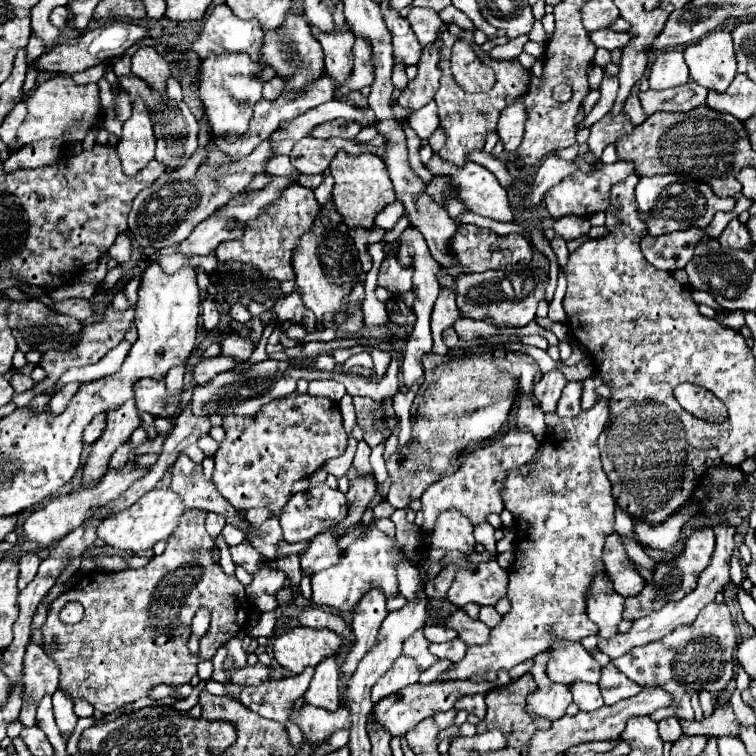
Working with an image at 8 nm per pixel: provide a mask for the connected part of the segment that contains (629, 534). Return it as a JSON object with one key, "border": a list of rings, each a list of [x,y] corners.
{"border":[[[617,508],[617,510],[615,510],[615,532],[617,532],[617,534],[621,534],[621,536],[625,536],[625,538],[636,540],[633,528],[635,528],[633,520],[631,520],[623,510],[619,510],[619,508]]]}

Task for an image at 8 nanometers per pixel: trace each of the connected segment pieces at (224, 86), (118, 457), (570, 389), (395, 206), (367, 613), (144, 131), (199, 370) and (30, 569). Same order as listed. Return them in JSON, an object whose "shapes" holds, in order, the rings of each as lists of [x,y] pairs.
{"shapes":[[[[213,54],[201,62],[199,70],[199,96],[209,116],[213,136],[235,142],[249,126],[253,116],[253,106],[261,98],[263,84],[253,76],[261,68],[259,62],[253,62],[245,54]]],[[[123,444],[121,448],[117,448],[117,452],[113,452],[109,460],[109,468],[121,468],[125,466],[127,460],[129,460],[129,444]]],[[[575,380],[569,382],[563,388],[563,396],[557,404],[557,414],[559,416],[577,416],[581,410],[581,392],[583,392],[583,382]]],[[[397,198],[393,204],[387,204],[375,218],[373,228],[383,228],[385,232],[389,232],[391,228],[395,228],[395,224],[399,222],[399,218],[403,216],[403,204]]],[[[371,590],[367,596],[361,598],[353,612],[353,622],[351,622],[351,632],[355,636],[345,660],[341,662],[341,674],[343,680],[351,680],[353,672],[357,670],[357,664],[361,658],[377,644],[377,634],[379,634],[379,622],[385,620],[387,610],[385,610],[385,596],[381,590]]],[[[139,96],[133,100],[131,118],[123,122],[123,136],[117,142],[117,152],[123,172],[129,176],[145,168],[145,164],[155,156],[155,134],[151,114]]],[[[217,356],[217,358],[209,358],[209,360],[201,360],[195,370],[193,370],[193,382],[195,384],[205,384],[209,380],[215,378],[215,374],[225,372],[225,370],[233,370],[237,362],[229,360],[225,356]]],[[[39,554],[21,556],[21,560],[19,560],[19,582],[17,582],[19,590],[23,590],[29,584],[29,580],[33,580],[33,576],[37,574],[39,562],[41,562]]]]}

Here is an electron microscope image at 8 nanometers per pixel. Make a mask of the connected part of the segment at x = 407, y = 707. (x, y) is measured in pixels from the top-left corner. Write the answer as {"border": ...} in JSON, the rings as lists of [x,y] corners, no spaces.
{"border":[[[453,680],[453,682],[433,682],[433,684],[413,684],[413,686],[407,686],[391,696],[385,696],[383,700],[379,700],[373,708],[373,712],[369,714],[369,718],[373,718],[377,724],[381,724],[381,728],[389,730],[391,736],[397,736],[401,738],[407,730],[415,728],[417,722],[421,722],[423,718],[427,716],[433,716],[435,712],[441,712],[441,710],[449,710],[455,706],[455,702],[465,696],[465,694],[477,694],[477,692],[483,692],[487,694],[489,690],[493,690],[493,686],[497,686],[495,682],[473,682],[473,680]]]}

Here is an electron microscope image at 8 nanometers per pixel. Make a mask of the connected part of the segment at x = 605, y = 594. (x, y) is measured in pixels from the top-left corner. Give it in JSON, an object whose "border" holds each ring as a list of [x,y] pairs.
{"border":[[[595,576],[587,600],[587,616],[599,626],[599,638],[617,636],[617,626],[623,620],[623,602],[625,598],[613,590],[609,576]]]}

